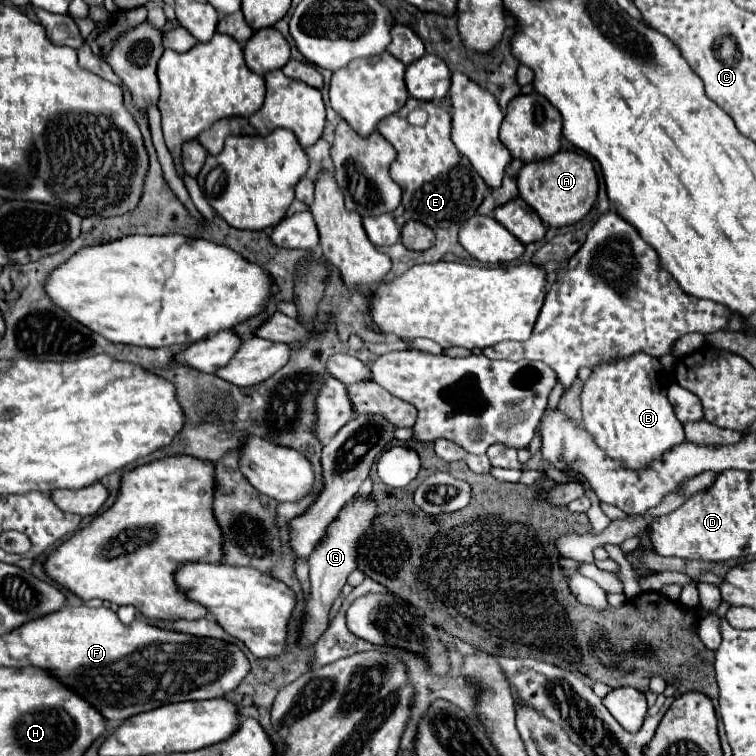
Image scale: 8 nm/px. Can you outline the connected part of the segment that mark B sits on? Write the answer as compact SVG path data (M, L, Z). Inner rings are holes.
M635 354L619 364L603 364L593 370L581 392L583 424L595 444L623 468L639 472L657 460L663 460L673 446L685 442L683 424L679 424L673 406L667 400L667 376L659 358Z

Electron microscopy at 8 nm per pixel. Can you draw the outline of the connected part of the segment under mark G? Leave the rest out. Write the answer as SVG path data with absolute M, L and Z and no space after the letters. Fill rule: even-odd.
M359 494L351 502L343 506L343 510L337 514L337 518L329 524L325 530L325 536L317 542L315 550L309 556L309 566L311 566L311 602L307 604L305 612L305 622L303 622L303 646L315 644L319 636L327 630L329 626L329 608L341 588L347 582L347 576L357 568L357 548L359 540L371 530L371 524L375 524L379 512L377 512L377 502L373 500L371 494Z

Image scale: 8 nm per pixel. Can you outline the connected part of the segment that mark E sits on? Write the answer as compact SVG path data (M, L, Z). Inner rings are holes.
M409 98L405 106L395 116L387 116L387 120L377 126L377 130L397 150L397 160L391 164L391 178L399 182L403 190L403 206L407 218L419 220L431 228L449 228L451 224L461 224L477 212L485 198L487 184L475 170L455 168L461 162L461 154L449 138L451 116L443 106ZM417 108L423 108L429 114L429 120L423 126L413 126L407 122L409 112Z

